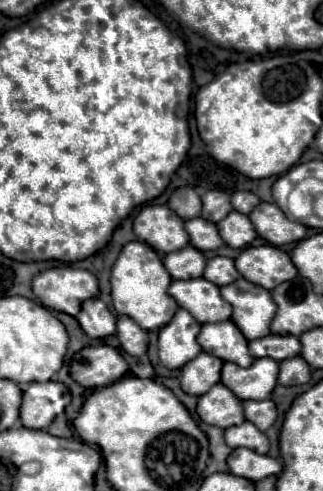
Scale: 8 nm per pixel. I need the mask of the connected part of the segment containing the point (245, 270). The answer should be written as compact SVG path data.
M273 245L245 247L235 259L235 267L245 279L267 291L297 277L291 257Z

